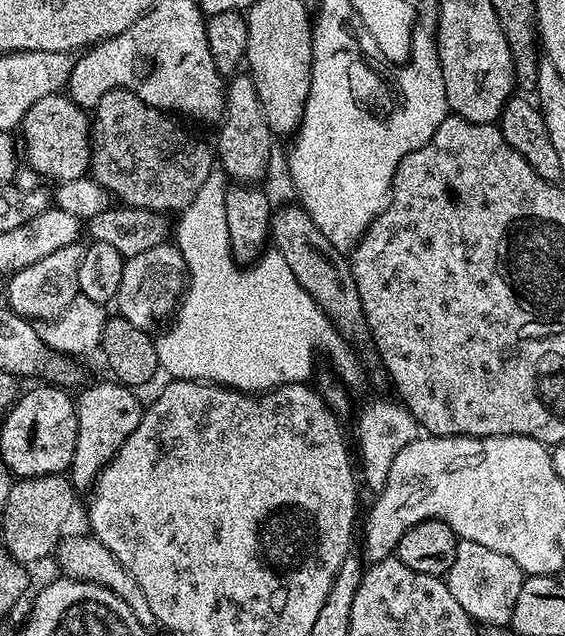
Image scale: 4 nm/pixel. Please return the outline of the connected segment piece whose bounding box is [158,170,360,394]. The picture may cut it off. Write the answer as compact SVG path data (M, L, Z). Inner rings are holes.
M213 170L202 182L202 186L198 190L194 202L190 202L190 206L179 213L177 220L180 221L175 221L174 243L180 249L180 253L184 258L184 267L190 273L190 279L187 281L182 295L179 297L178 307L175 309L175 312L177 311L176 321L161 336L158 336L161 369L165 373L168 371L167 375L174 380L203 380L214 384L222 384L226 388L234 388L237 392L259 394L261 392L269 392L271 388L280 388L283 384L302 384L311 381L312 367L316 364L316 348L325 348L332 355L333 366L340 371L338 373L339 379L348 386L358 383L360 380L360 364L356 361L355 354L352 353L353 345L341 335L324 309L316 304L316 299L300 284L300 279L294 274L294 270L290 270L289 263L286 262L286 258L282 258L279 250L265 251L251 266L241 266L236 257L233 256L232 247L230 246L230 234L228 233L228 223L226 222L226 206L224 205L225 187L226 177L223 171Z

